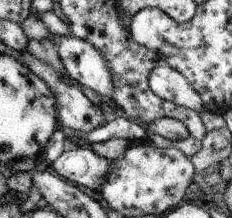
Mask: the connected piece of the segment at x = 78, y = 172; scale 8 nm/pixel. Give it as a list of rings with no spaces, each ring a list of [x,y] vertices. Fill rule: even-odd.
[[[81,143],[62,151],[47,167],[71,184],[99,191],[112,168],[112,163],[113,161],[97,155],[88,145]]]

